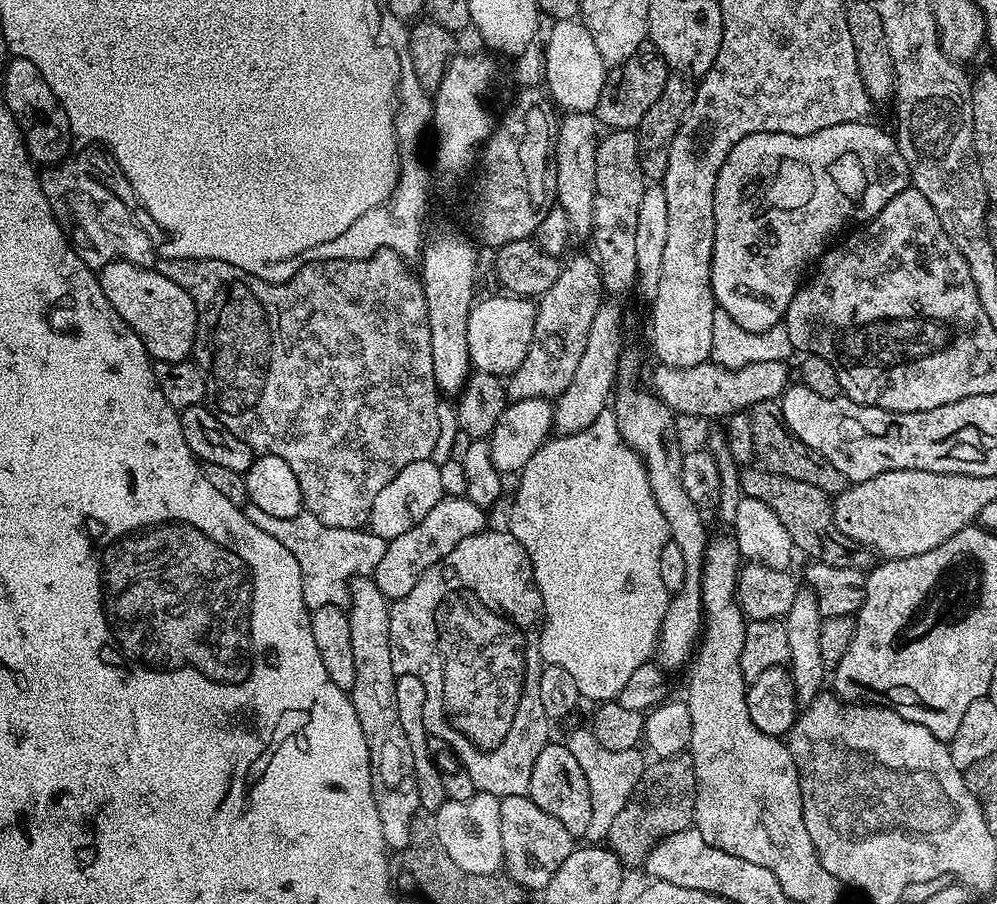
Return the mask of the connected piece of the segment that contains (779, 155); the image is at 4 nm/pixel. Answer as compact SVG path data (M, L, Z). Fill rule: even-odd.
M868 123L839 124L838 126L830 126L826 130L818 130L809 136L791 136L790 134L778 134L777 132L755 132L746 138L742 138L742 142L738 142L738 146L734 146L734 150L728 152L726 162L722 162L722 170L718 170L718 178L714 186L714 244L712 246L710 282L712 283L712 297L716 300L719 311L727 314L742 330L757 334L771 333L771 328L775 324L777 327L783 321L797 288L801 287L800 271L803 270L804 264L810 263L811 260L812 263L819 261L829 247L830 241L828 239L851 216L858 215L863 208L866 214L865 217L877 216L882 210L882 206L886 206L886 202L890 202L890 198L894 198L901 190L909 187L908 167L902 158L899 146L896 144L895 135L891 131L883 132L876 124ZM839 172L841 172L841 180L845 182L842 189L840 189L835 178L832 177L838 175Z

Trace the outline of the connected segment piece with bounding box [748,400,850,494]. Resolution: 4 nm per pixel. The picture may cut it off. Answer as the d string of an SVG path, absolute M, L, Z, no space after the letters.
M777 401L758 402L748 412L748 417L750 418L750 434L756 451L755 459L766 471L782 474L786 478L798 478L798 482L810 482L810 486L818 486L818 490L829 494L839 494L848 487L850 482L842 474L842 470L830 466L829 461L825 462L822 468L816 462L812 462L815 451L810 450L810 446L806 446L784 425L784 415Z

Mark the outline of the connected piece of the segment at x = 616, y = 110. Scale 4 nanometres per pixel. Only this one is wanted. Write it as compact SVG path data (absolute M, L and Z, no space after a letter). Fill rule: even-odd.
M641 50L626 58L626 62L609 67L594 111L595 119L608 130L639 129L646 110L658 102L669 75L668 63L654 50Z

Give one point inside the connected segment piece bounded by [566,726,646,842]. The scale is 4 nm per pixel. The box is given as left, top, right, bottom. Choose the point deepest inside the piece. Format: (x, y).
(611, 774)

